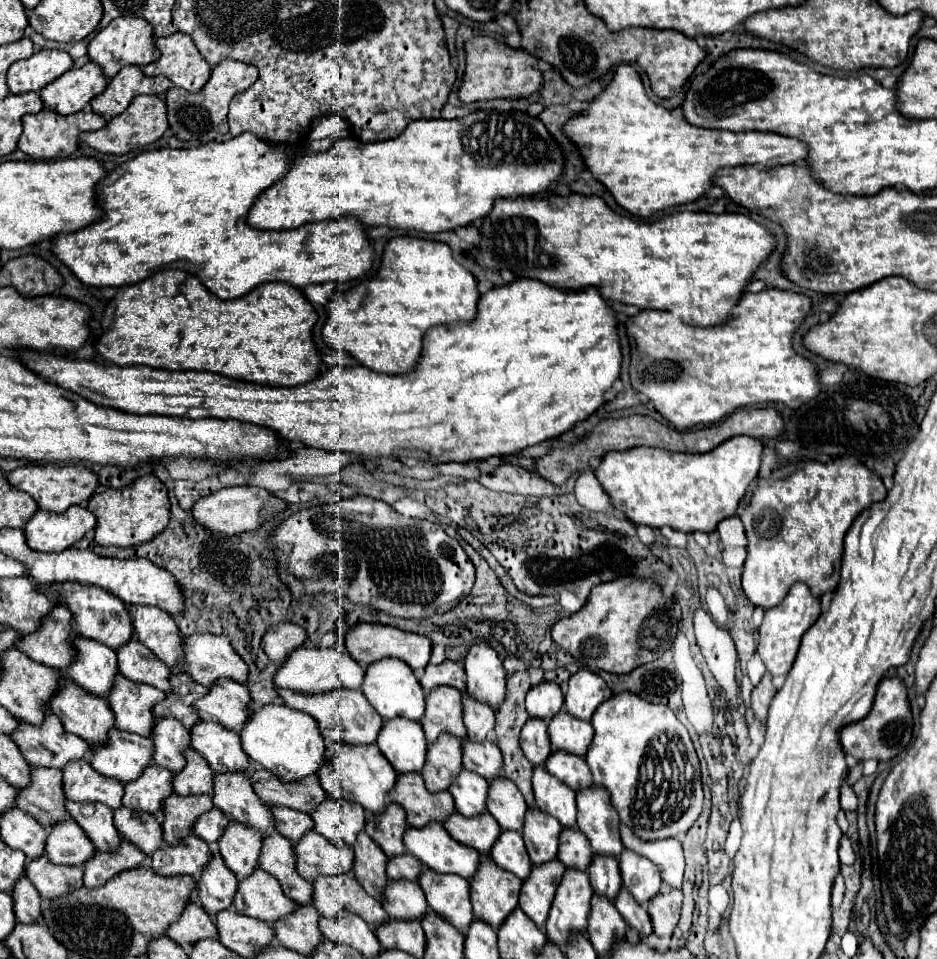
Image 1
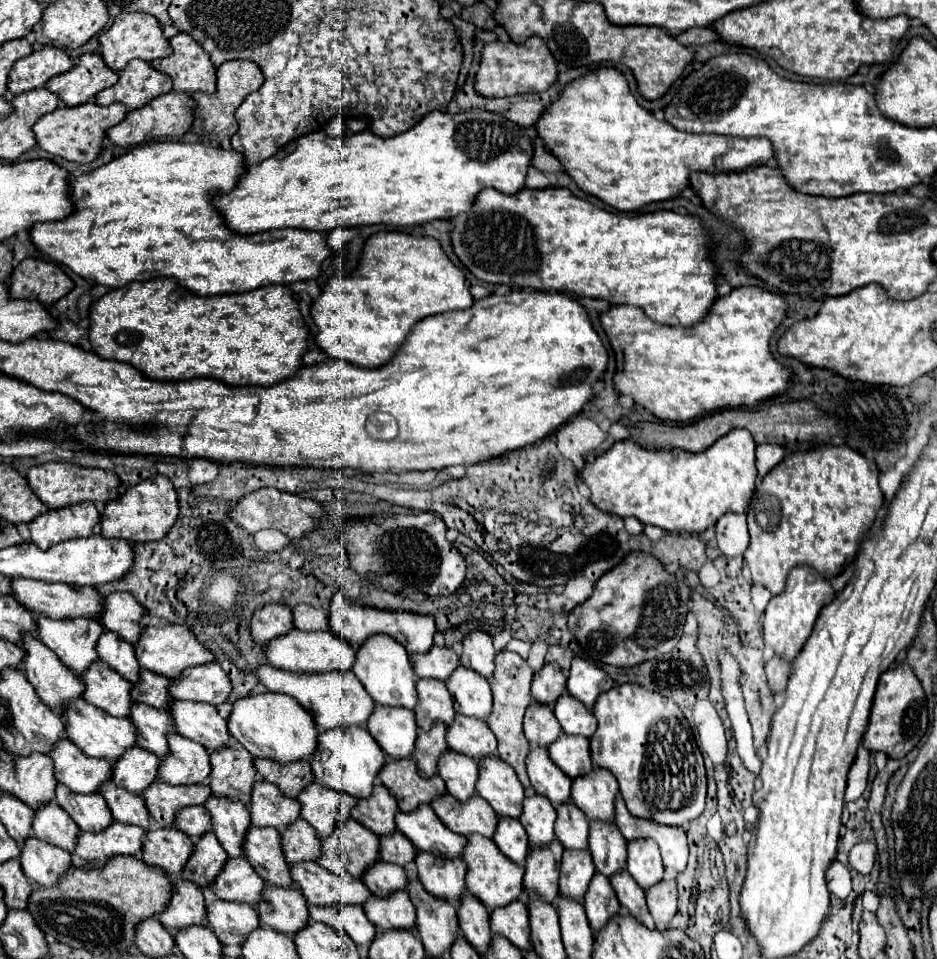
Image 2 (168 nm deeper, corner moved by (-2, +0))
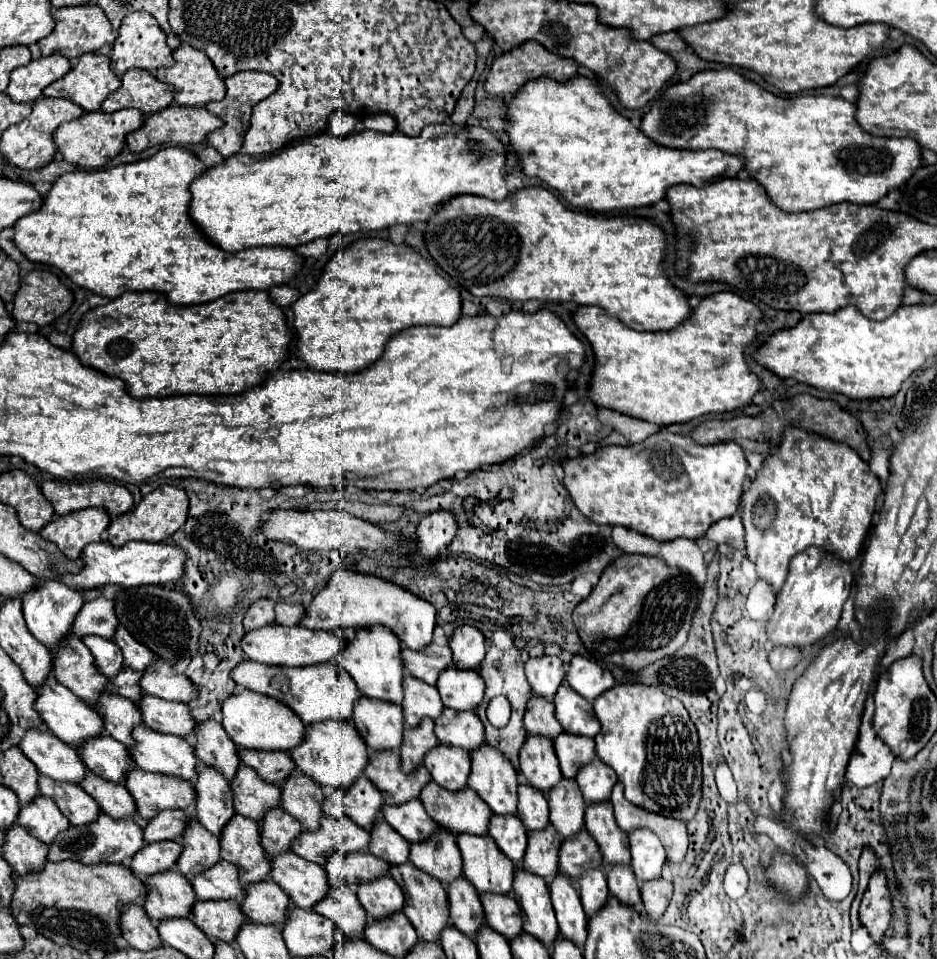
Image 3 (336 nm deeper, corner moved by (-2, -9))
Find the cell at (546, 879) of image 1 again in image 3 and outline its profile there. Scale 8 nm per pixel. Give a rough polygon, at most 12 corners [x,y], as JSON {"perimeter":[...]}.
{"perimeter":[[553,825],[529,833],[523,867],[551,883],[561,837]]}

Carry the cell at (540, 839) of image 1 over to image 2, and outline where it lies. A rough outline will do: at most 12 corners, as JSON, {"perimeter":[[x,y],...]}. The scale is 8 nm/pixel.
{"perimeter":[[543,796],[523,802],[523,824],[531,850],[555,840],[557,812]]}

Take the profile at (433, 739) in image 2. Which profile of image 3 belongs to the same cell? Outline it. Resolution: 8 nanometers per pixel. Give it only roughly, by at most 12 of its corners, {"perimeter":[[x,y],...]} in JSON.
{"perimeter":[[433,721],[403,733],[401,769],[413,771],[437,745]]}

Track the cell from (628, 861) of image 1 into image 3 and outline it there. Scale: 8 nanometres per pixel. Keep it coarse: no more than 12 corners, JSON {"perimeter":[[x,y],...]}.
{"perimeter":[[649,829],[629,833],[637,881],[661,877],[665,849]]}

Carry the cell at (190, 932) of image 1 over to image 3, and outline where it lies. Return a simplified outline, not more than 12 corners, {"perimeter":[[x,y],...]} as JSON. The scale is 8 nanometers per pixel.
{"perimeter":[[177,869],[147,877],[143,909],[153,925],[191,915],[197,897]]}

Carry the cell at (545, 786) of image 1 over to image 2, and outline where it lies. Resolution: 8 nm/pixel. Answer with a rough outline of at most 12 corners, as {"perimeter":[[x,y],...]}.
{"perimeter":[[531,748],[527,772],[535,792],[555,808],[571,800],[573,780]]}

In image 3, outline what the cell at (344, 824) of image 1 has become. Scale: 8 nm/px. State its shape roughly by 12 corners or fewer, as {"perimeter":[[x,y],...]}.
{"perimeter":[[303,773],[281,785],[281,807],[319,829],[321,787]]}

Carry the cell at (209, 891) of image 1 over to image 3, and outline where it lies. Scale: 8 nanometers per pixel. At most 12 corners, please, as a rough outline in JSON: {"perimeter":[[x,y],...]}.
{"perimeter":[[195,817],[187,823],[177,869],[197,875],[219,861],[219,839]]}

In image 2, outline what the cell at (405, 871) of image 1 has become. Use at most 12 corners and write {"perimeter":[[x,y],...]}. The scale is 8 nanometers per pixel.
{"perimeter":[[397,830],[381,838],[381,860],[407,866],[415,846]]}

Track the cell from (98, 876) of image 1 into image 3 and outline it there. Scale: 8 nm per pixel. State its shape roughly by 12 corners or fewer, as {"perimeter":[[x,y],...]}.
{"perimeter":[[107,813],[69,827],[49,861],[121,863],[143,847],[143,829]]}

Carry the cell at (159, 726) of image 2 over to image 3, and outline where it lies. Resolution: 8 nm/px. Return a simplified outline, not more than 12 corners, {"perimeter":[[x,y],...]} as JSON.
{"perimeter":[[103,691],[93,707],[105,733],[125,747],[141,723],[137,705]]}

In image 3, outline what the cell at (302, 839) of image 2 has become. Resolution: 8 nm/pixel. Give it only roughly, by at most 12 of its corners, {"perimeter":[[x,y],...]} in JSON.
{"perimeter":[[273,807],[261,819],[267,855],[289,851],[299,821]]}

